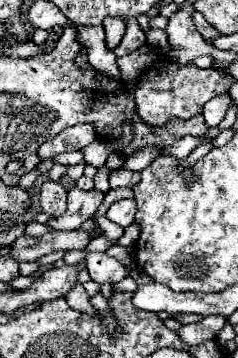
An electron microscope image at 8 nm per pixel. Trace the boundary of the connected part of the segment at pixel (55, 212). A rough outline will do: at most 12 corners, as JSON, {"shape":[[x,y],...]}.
{"shape":[[41,187],[41,211],[59,217],[67,209],[65,187]]}

